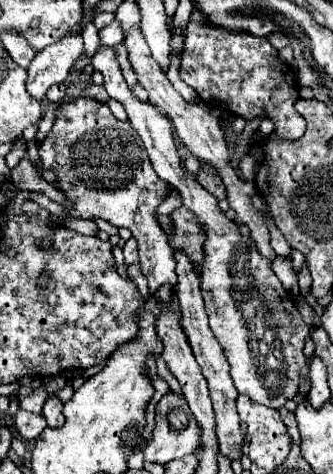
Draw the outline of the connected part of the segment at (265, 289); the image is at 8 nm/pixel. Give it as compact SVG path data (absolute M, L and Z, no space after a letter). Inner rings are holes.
M108 47L102 53L96 53L90 63L94 71L104 75L104 89L108 91L110 99L122 103L128 121L146 147L156 175L180 193L182 203L206 227L200 289L206 303L210 329L224 347L236 391L240 395L248 395L260 405L272 409L284 407L286 401L294 399L298 393L300 369L306 365L302 349L306 337L310 335L310 325L302 321L294 301L284 291L266 257L254 249L254 243L248 237L238 233L238 225L234 221L226 219L216 197L198 185L196 179L186 173L186 169L182 169L182 159L172 137L172 123L160 109L154 109L150 103L140 103L140 99L130 91L114 51Z

